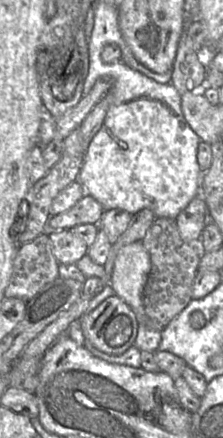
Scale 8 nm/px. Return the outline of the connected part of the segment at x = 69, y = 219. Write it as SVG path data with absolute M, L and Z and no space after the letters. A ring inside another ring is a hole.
M85 194L74 206L63 213L51 216L50 230L70 230L80 224L98 224L104 212L102 205L90 194Z

